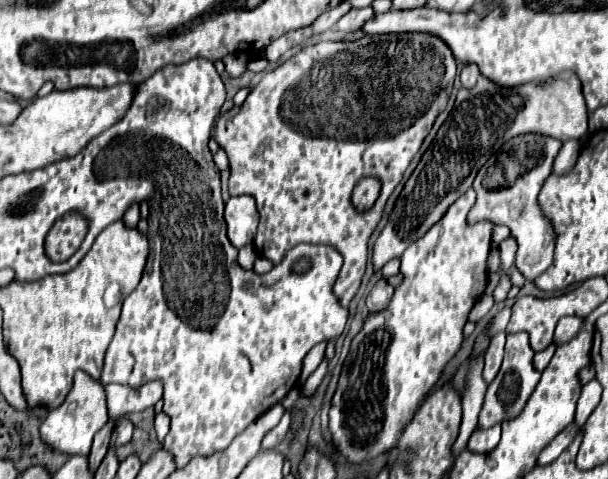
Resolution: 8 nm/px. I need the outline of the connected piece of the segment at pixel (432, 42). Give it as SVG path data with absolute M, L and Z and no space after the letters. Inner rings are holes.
M374 34L354 42L320 42L270 70L242 106L220 114L214 124L214 140L230 160L230 196L250 194L258 204L260 226L254 238L258 254L272 262L282 262L286 252L298 244L326 244L336 248L344 258L336 280L336 298L348 308L366 268L370 234L436 116L446 108L454 76L456 60L450 48L432 34ZM366 176L378 178L382 192L374 208L358 212L358 208L352 208L350 196L354 184Z

